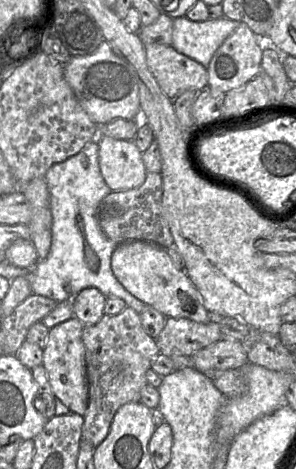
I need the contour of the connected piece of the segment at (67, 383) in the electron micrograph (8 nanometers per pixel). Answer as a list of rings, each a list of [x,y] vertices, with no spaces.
[[[75,317],[50,329],[43,348],[42,365],[56,399],[70,412],[84,416],[88,407],[88,380],[85,362],[85,347],[82,340],[83,323]]]

